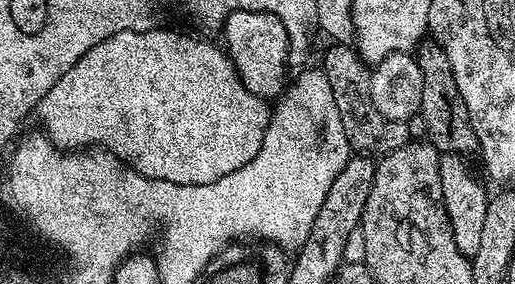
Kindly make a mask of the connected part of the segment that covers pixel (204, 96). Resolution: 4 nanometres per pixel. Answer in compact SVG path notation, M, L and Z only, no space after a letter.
M176 30L118 32L102 44L94 44L42 96L38 115L43 133L61 150L109 150L147 178L170 180L170 184L214 184L258 156L270 117L269 103L244 87L235 64L217 46Z

